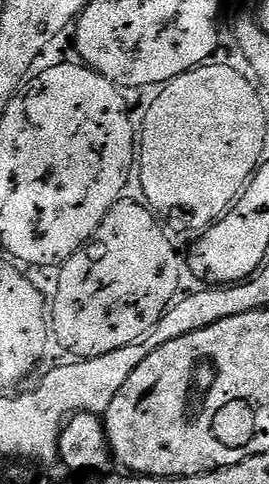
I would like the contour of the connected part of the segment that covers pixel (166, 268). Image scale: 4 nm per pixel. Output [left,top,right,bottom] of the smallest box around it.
[52,200,184,360]

